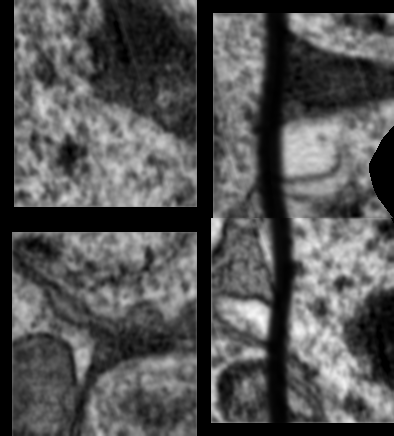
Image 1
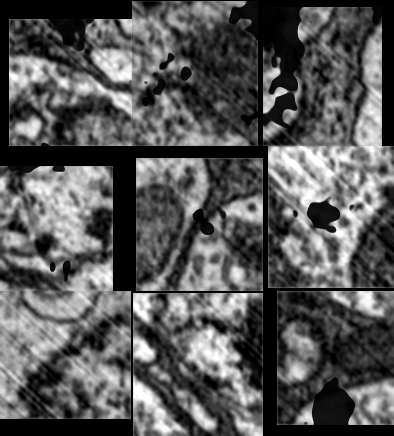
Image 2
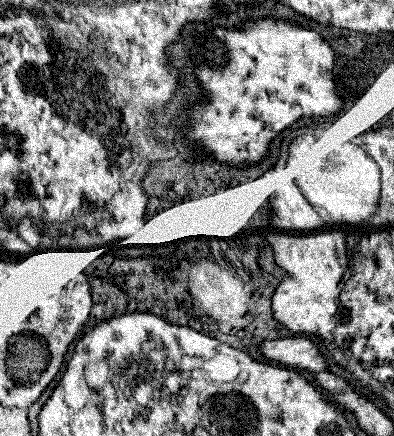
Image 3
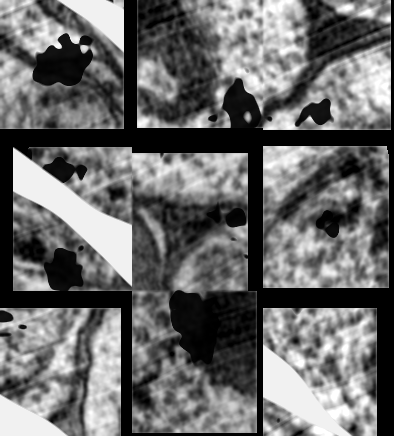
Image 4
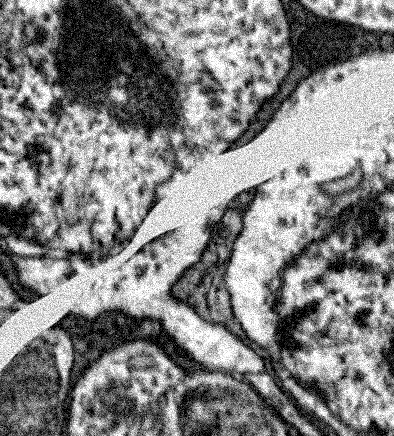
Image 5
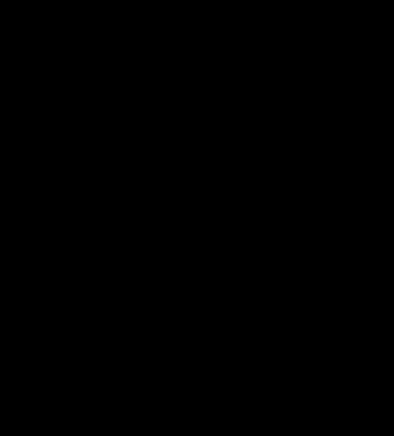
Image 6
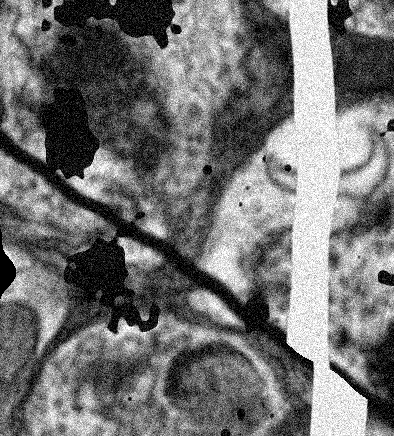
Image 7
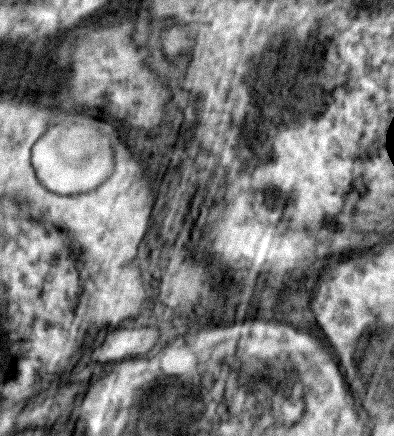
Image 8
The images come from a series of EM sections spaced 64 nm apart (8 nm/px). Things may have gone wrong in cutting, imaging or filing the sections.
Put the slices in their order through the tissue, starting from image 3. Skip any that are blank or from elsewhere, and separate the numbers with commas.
3, 8, 2, 7, 1, 5, 4

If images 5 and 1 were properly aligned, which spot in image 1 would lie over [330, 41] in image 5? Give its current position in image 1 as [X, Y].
[342, 80]

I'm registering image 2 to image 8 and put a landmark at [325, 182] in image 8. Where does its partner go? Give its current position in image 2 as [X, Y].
[49, 201]

